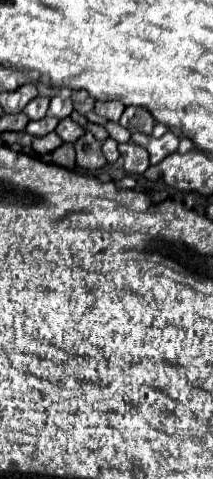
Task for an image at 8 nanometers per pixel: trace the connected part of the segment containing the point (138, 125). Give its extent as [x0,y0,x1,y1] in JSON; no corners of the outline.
[119,106,155,134]

